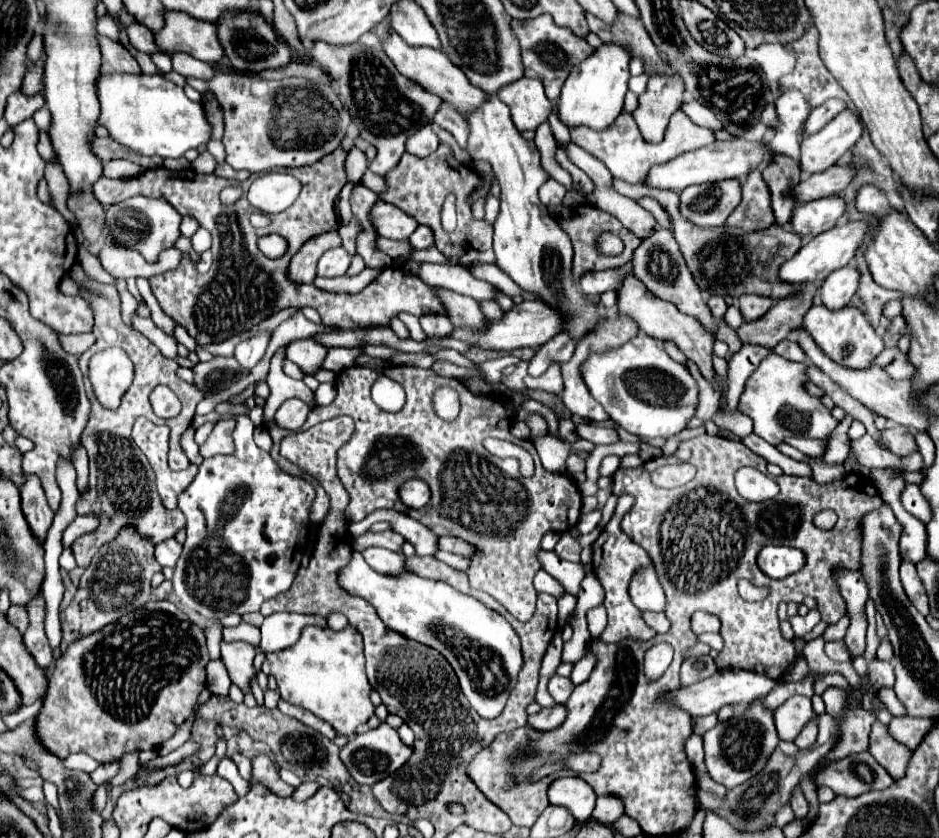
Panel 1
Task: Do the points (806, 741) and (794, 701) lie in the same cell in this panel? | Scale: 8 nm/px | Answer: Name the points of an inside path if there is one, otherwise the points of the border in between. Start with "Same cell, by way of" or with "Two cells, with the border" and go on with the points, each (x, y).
Two cells, with the border (794, 741), (799, 732), (807, 725), (807, 722), (817, 717)

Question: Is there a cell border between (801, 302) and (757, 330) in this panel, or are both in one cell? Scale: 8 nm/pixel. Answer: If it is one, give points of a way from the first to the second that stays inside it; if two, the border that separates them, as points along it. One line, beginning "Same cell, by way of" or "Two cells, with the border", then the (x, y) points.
Same cell, by way of (777, 314)

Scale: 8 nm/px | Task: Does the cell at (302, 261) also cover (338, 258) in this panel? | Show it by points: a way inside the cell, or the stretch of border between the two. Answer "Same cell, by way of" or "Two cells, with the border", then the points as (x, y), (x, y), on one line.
Two cells, with the border (316, 277), (316, 267), (318, 259), (321, 258), (321, 256), (326, 251), (342, 246)

